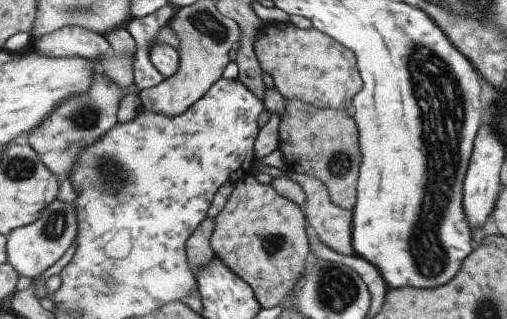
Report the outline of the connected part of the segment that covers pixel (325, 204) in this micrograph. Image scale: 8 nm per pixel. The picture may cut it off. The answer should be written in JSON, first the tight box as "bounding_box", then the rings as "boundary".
{"bounding_box":[284,170,354,255],"boundary":[[[286,170],[284,173],[303,190],[305,219],[316,232],[319,242],[340,254],[354,255],[351,245],[351,209],[332,204],[326,185],[321,180],[303,172]]]}

